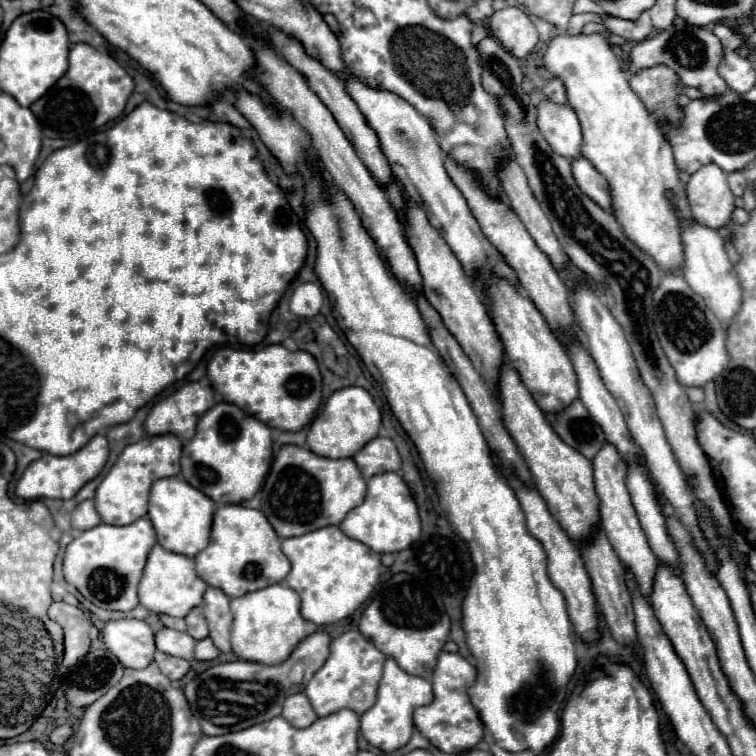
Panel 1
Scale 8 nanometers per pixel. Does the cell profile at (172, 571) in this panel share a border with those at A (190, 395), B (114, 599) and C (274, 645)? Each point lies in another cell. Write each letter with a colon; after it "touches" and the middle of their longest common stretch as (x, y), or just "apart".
A: apart
B: touches (142, 572)
C: apart

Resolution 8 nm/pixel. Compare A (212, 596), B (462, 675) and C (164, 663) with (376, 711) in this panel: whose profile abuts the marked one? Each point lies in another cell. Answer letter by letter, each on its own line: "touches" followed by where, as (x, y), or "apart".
A: apart
B: touches (432, 696)
C: apart

